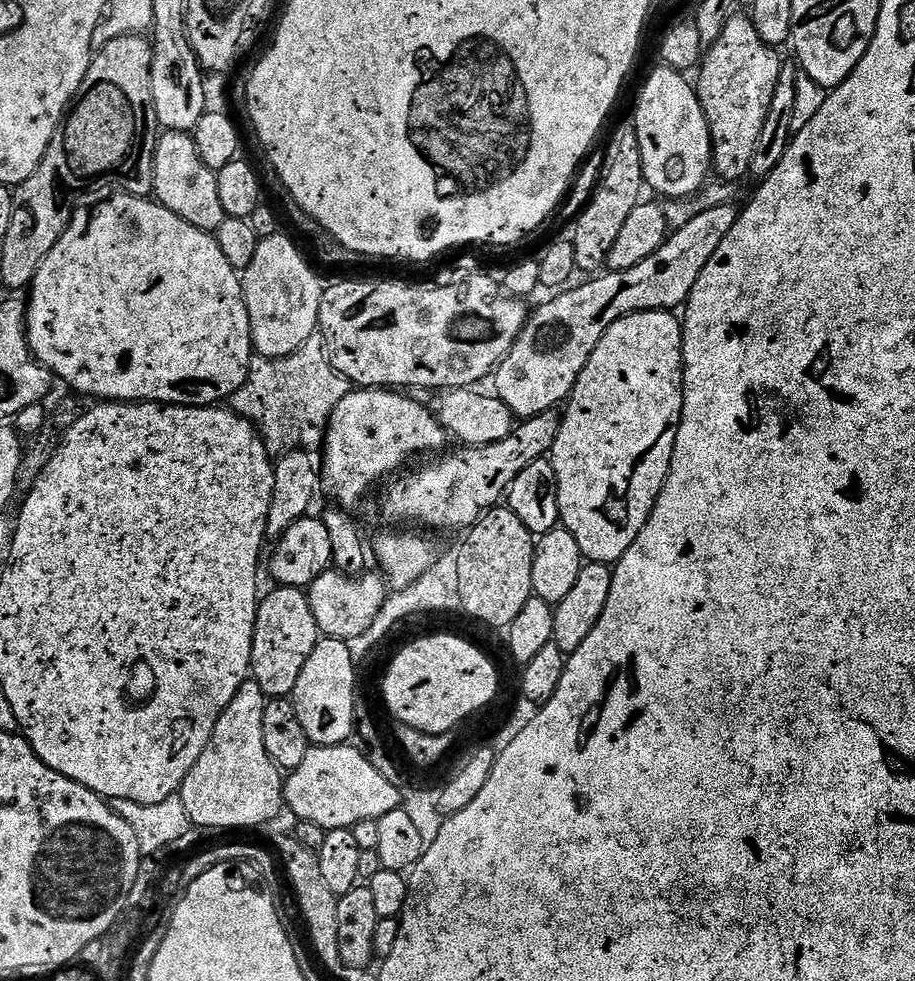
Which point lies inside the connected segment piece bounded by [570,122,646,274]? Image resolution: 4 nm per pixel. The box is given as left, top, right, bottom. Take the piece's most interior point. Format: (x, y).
(599, 226)

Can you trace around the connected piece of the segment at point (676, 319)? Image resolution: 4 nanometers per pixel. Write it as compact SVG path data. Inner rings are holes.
M632 312L628 316L618 318L614 326L598 342L594 354L590 354L590 362L578 374L578 382L572 387L572 395L568 397L562 408L558 438L554 442L550 459L554 466L554 474L558 478L558 506L560 507L560 524L574 534L574 542L578 542L578 550L582 550L585 561L594 564L615 565L634 546L634 538L646 526L658 498L662 494L662 486L670 474L670 462L674 454L674 442L678 438L678 426L682 422L682 402L684 401L684 325L679 315L671 312Z

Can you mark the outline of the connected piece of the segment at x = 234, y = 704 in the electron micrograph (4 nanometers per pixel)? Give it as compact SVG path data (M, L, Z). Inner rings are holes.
M247 679L244 685L230 698L230 706L222 710L218 718L218 726L214 726L214 734L210 734L210 742L206 742L206 750L202 750L202 758L194 762L190 774L182 782L179 795L182 806L186 806L186 814L190 814L193 825L199 828L256 828L259 824L271 825L280 808L285 807L284 781L281 769L266 754L266 742L262 735L262 717L266 715L269 697L264 695L262 686L254 679Z

